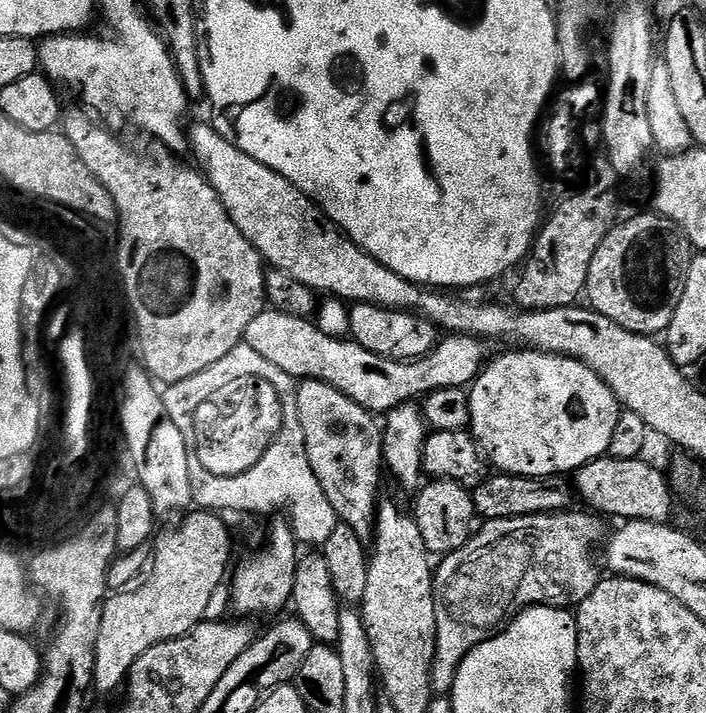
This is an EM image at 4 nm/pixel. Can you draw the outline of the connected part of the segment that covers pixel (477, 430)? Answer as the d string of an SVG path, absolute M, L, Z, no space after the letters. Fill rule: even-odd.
M535 350L508 351L512 352L497 355L484 365L468 392L472 419L470 431L489 465L505 476L560 478L605 455L622 411L610 386L606 386L590 366L569 356Z

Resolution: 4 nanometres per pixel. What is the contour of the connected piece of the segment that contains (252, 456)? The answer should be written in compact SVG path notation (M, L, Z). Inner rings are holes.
M258 372L242 374L210 392L200 408L194 408L192 432L186 437L186 458L194 458L214 480L238 480L260 466L260 452L268 436L282 434L286 418L286 404L278 386Z

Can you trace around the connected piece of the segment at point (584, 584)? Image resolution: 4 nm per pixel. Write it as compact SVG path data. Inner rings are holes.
M576 511L543 512L537 516L483 521L467 546L448 553L439 561L432 577L436 615L436 649L430 670L433 693L451 693L458 666L466 658L466 654L470 654L474 646L496 635L513 616L525 608L544 604L547 608L572 610L593 592L598 583L598 575L596 576L596 564L591 560L592 547L605 539L605 521L591 511Z

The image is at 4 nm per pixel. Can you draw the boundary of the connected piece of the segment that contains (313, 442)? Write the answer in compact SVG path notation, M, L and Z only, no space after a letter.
M321 380L299 381L296 405L310 466L330 506L334 506L337 521L350 526L364 545L371 545L376 534L380 472L384 463L384 434L377 417L346 398L342 390L334 390L334 386Z

